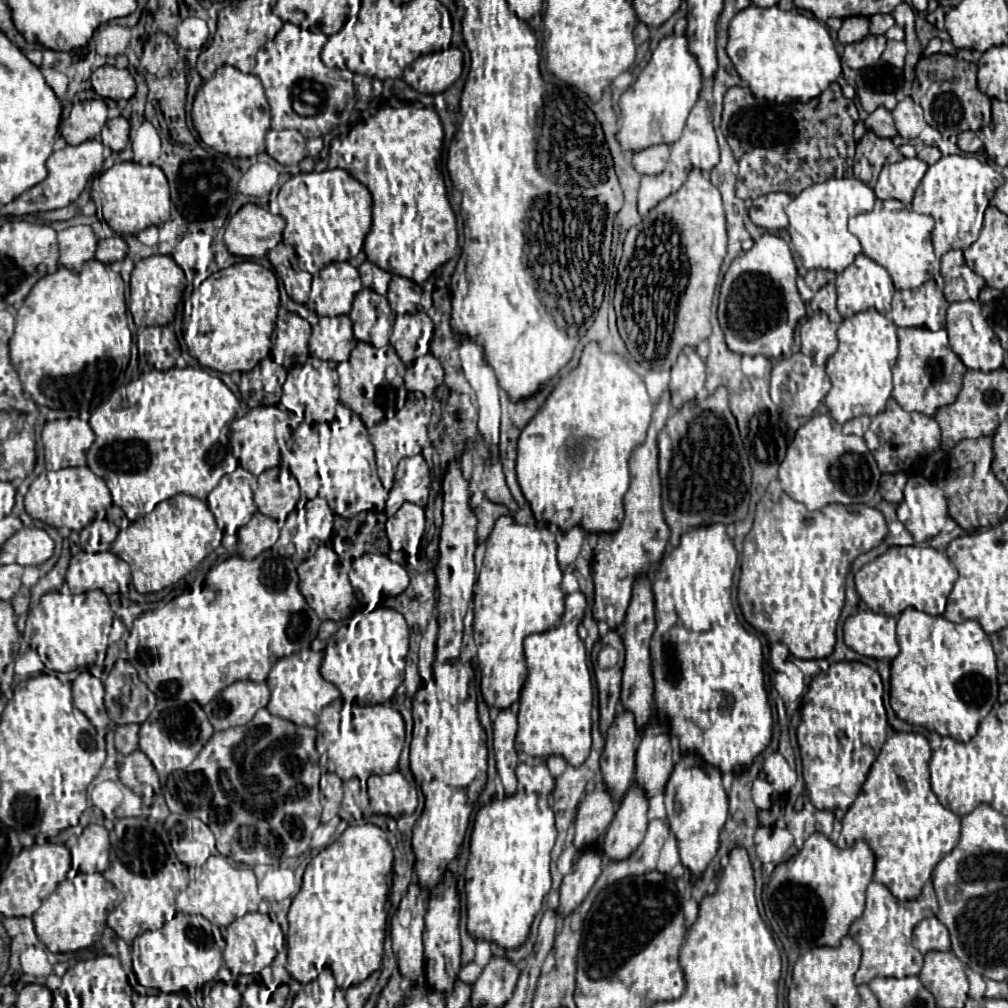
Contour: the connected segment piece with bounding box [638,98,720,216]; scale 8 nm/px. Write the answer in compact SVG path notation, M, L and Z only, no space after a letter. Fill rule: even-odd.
M698 100L698 104L692 108L690 118L684 126L684 134L680 140L676 140L670 146L670 158L666 162L664 172L656 174L656 176L642 176L642 184L640 184L640 194L638 194L638 212L644 216L650 208L654 208L662 198L666 198L668 194L672 194L674 190L678 190L682 186L682 182L686 180L688 172L698 166L702 170L712 170L718 164L720 152L718 152L718 142L716 142L716 132L712 126L712 110L706 104L706 100Z

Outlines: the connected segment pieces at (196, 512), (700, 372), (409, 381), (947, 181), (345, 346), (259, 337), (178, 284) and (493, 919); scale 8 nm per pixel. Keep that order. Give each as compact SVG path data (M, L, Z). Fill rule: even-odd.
M178 494L160 502L150 514L132 522L126 530L120 530L112 544L112 552L130 564L132 582L140 594L158 592L178 582L220 546L223 533L216 528L206 503L188 494Z
M686 346L676 364L672 366L672 404L678 408L684 402L690 402L696 398L696 394L704 388L706 382L706 362L700 358L698 350L692 346Z
M427 353L420 358L416 358L412 362L412 366L406 368L406 376L404 376L404 384L410 392L422 392L424 396L434 394L434 390L442 384L444 380L444 370L440 366L440 362Z
M942 156L928 168L912 200L912 208L914 212L930 214L936 220L932 244L938 258L948 250L966 250L978 238L986 206L994 196L994 190L1005 181L991 164L980 162L975 156Z
M348 316L320 318L310 336L310 354L320 360L344 362L350 358L354 346L352 322Z
M244 260L232 264L230 268L218 270L208 276L199 288L195 289L189 299L184 301L185 328L184 341L190 356L194 356L204 368L212 368L218 372L250 372L260 360L264 360L272 348L270 334L278 316L278 280L272 270L260 266L256 262Z
M148 256L142 258L130 278L130 313L136 326L166 326L174 320L176 306L182 300L186 280L182 268L172 260L172 256Z
M544 762L518 764L518 790L502 800L492 798L474 818L470 836L470 856L466 864L466 904L468 930L474 938L486 938L502 948L518 948L534 916L542 908L542 898L550 890L550 852L556 840L554 812L548 796L554 790L554 776Z

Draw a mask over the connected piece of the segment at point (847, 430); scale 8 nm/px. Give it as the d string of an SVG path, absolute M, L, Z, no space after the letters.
M858 416L854 420L849 420L844 424L844 434L856 434L856 436L863 437L866 430L870 426L870 418L868 416Z

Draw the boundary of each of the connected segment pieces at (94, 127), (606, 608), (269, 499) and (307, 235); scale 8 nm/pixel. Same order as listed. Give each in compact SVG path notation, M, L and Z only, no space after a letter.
M104 100L74 102L70 116L60 124L60 134L70 146L76 146L82 144L84 140L100 138L100 130L104 124L106 124Z
M664 392L660 402L654 408L652 422L648 428L648 438L644 444L636 446L630 456L630 490L626 492L626 514L622 526L616 532L598 534L598 544L594 548L594 586L596 586L596 602L592 614L596 620L608 622L610 628L618 628L626 616L626 608L632 596L634 576L640 572L648 572L648 568L664 556L664 548L668 544L670 530L664 522L662 502L660 502L660 474L658 474L658 432L666 424L671 410L670 392Z
M288 466L270 468L258 476L254 504L262 514L282 522L296 508L298 498L300 498L298 482L290 474Z
M346 170L300 172L282 184L278 192L280 216L286 220L284 242L298 254L298 266L310 274L330 262L344 262L363 250L372 224L372 196L366 186Z

